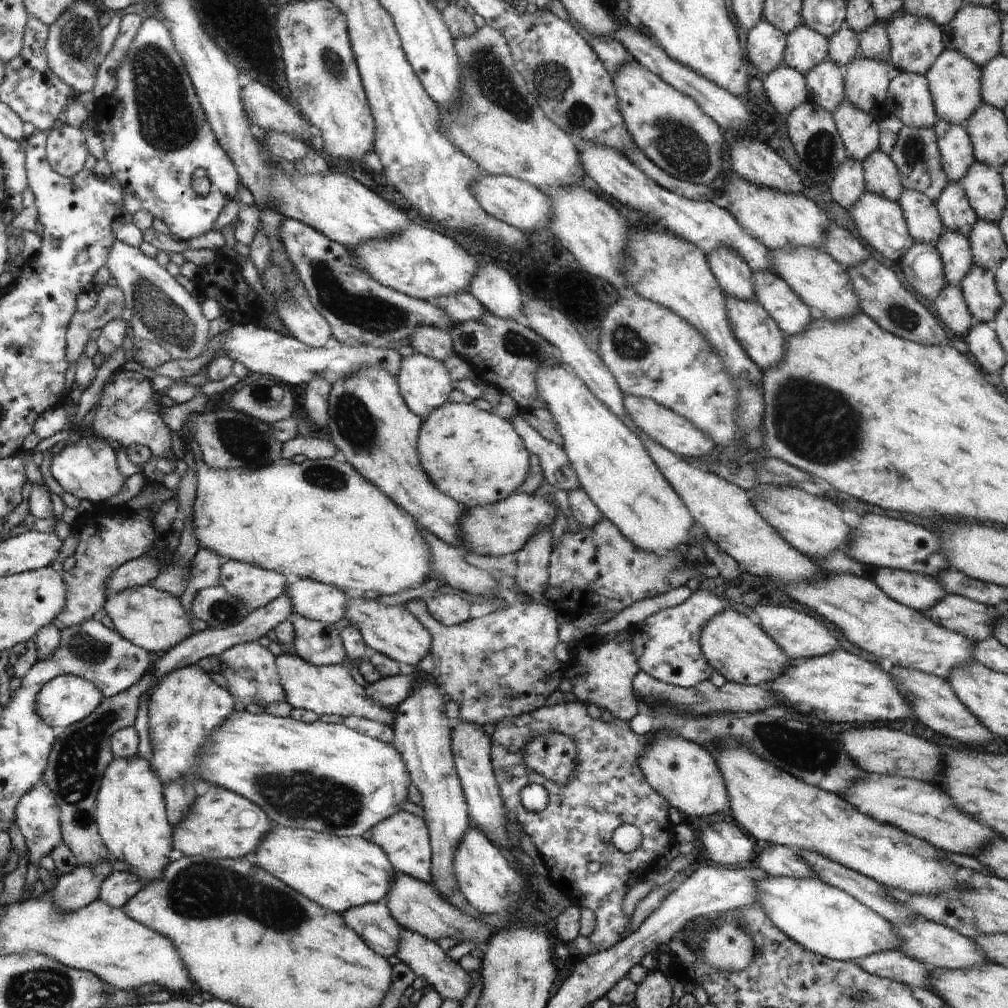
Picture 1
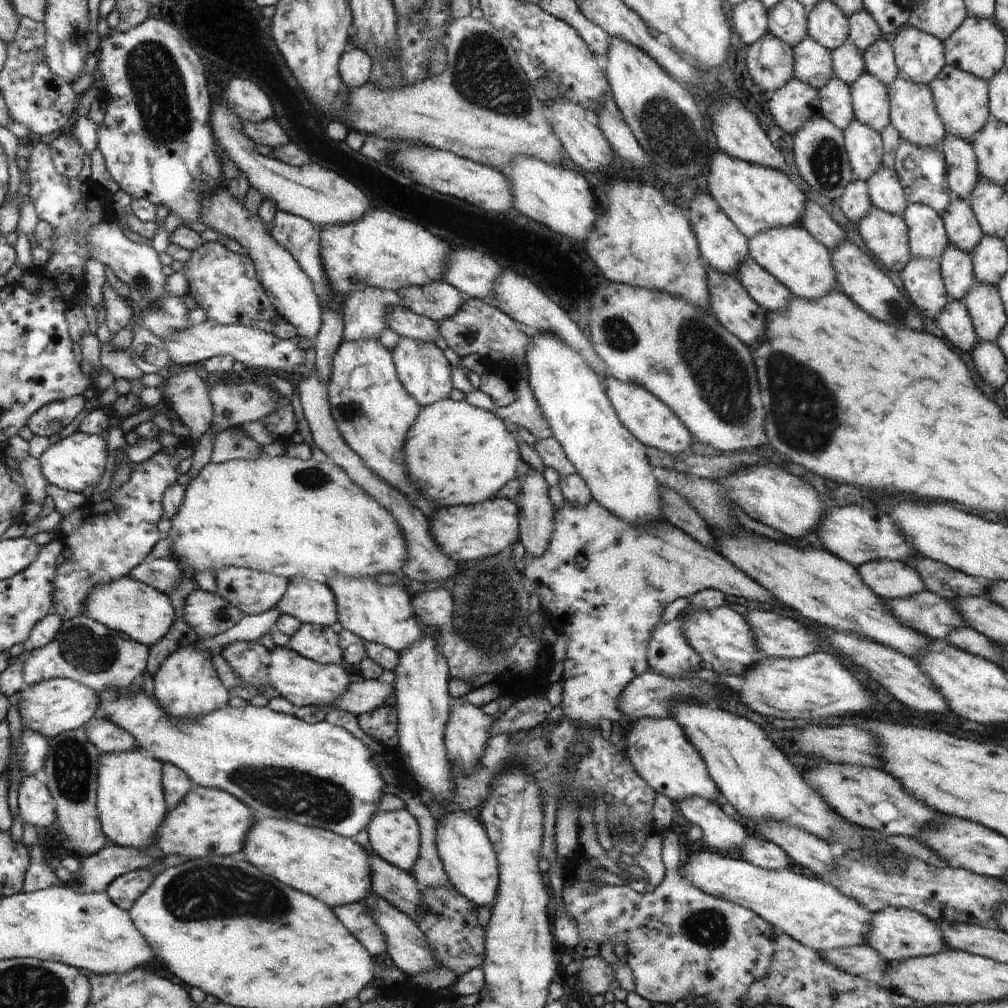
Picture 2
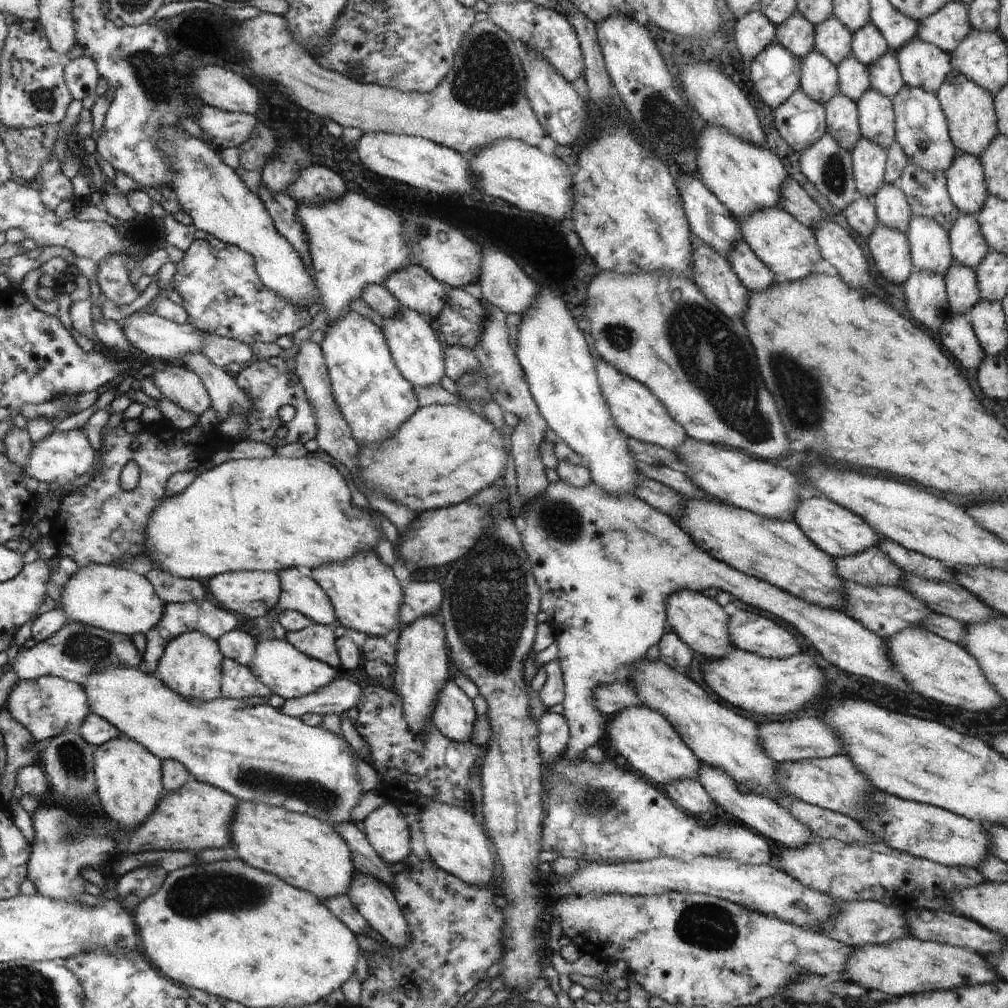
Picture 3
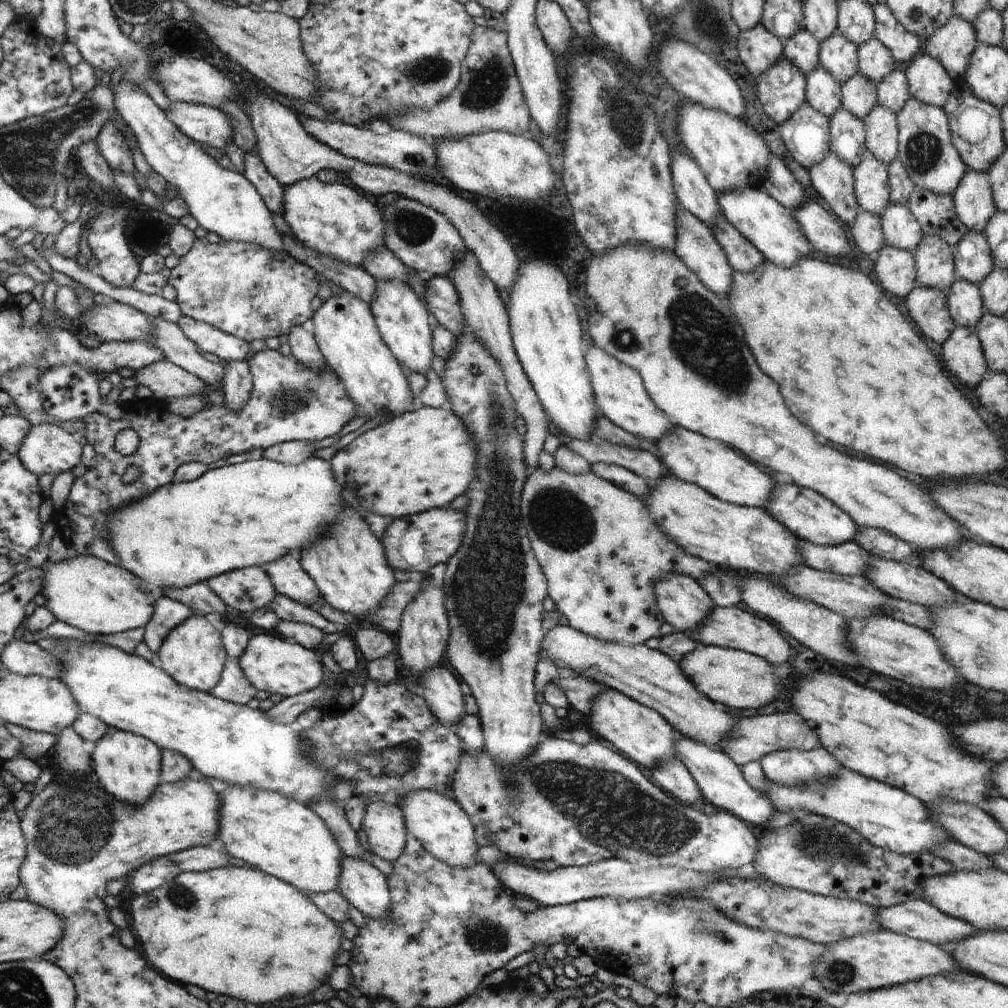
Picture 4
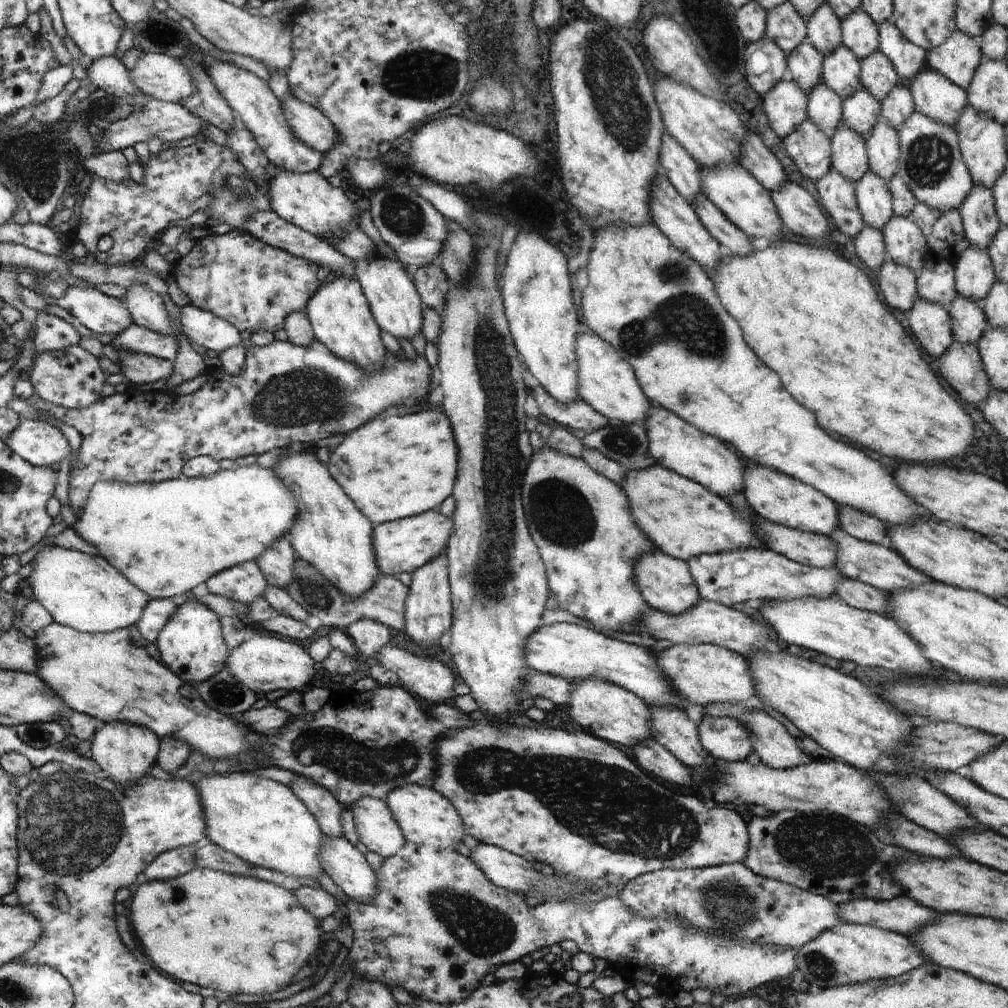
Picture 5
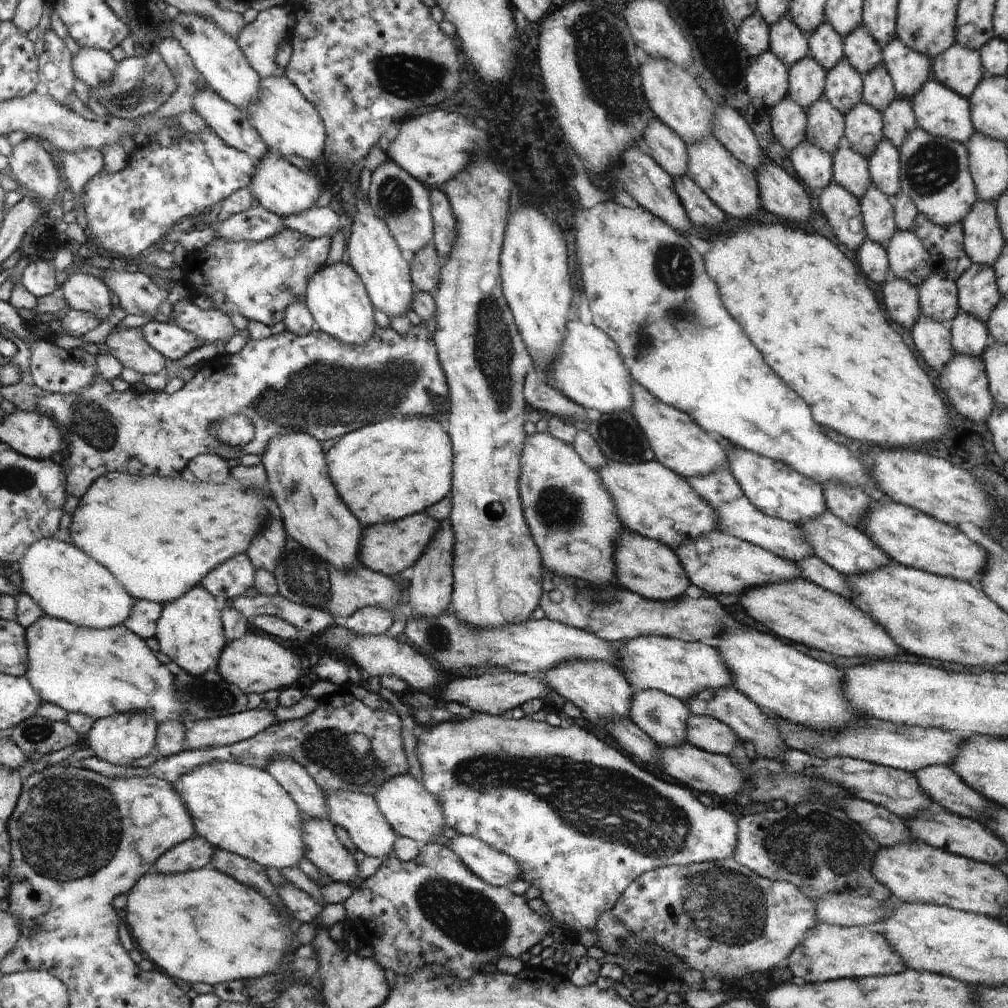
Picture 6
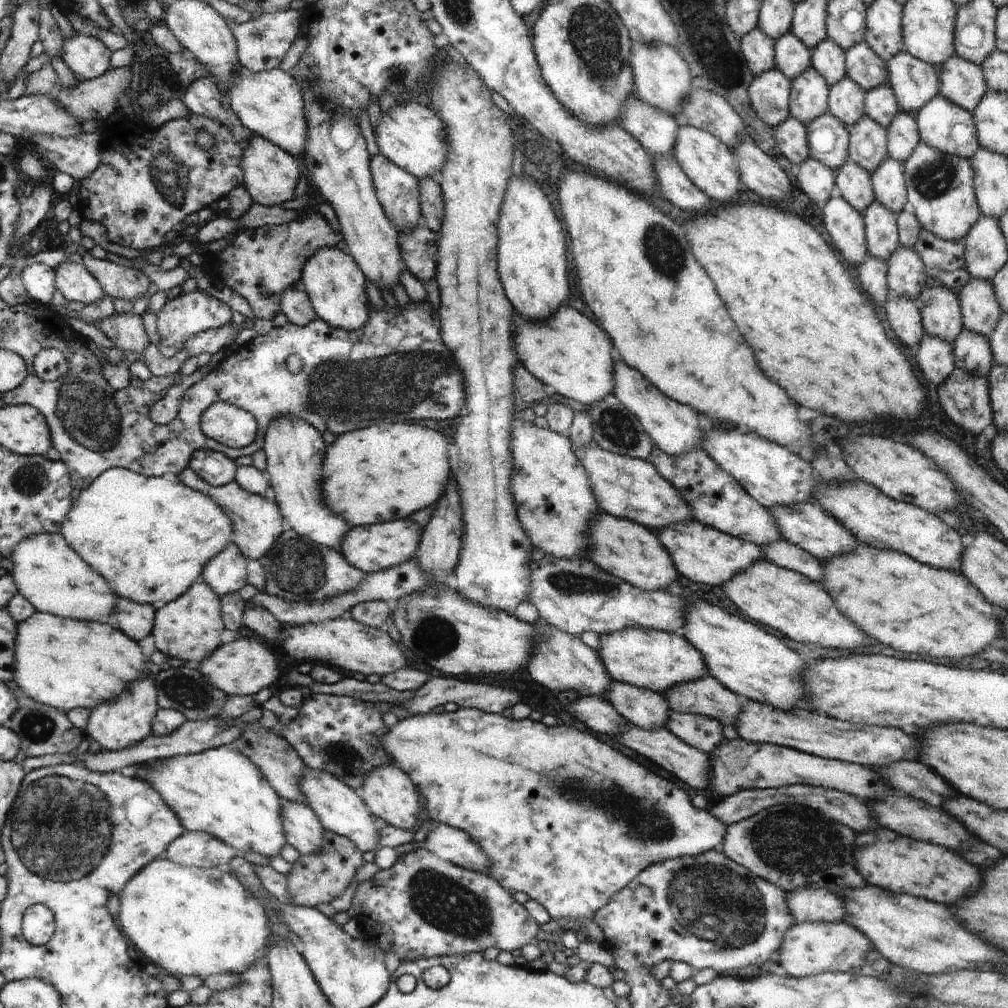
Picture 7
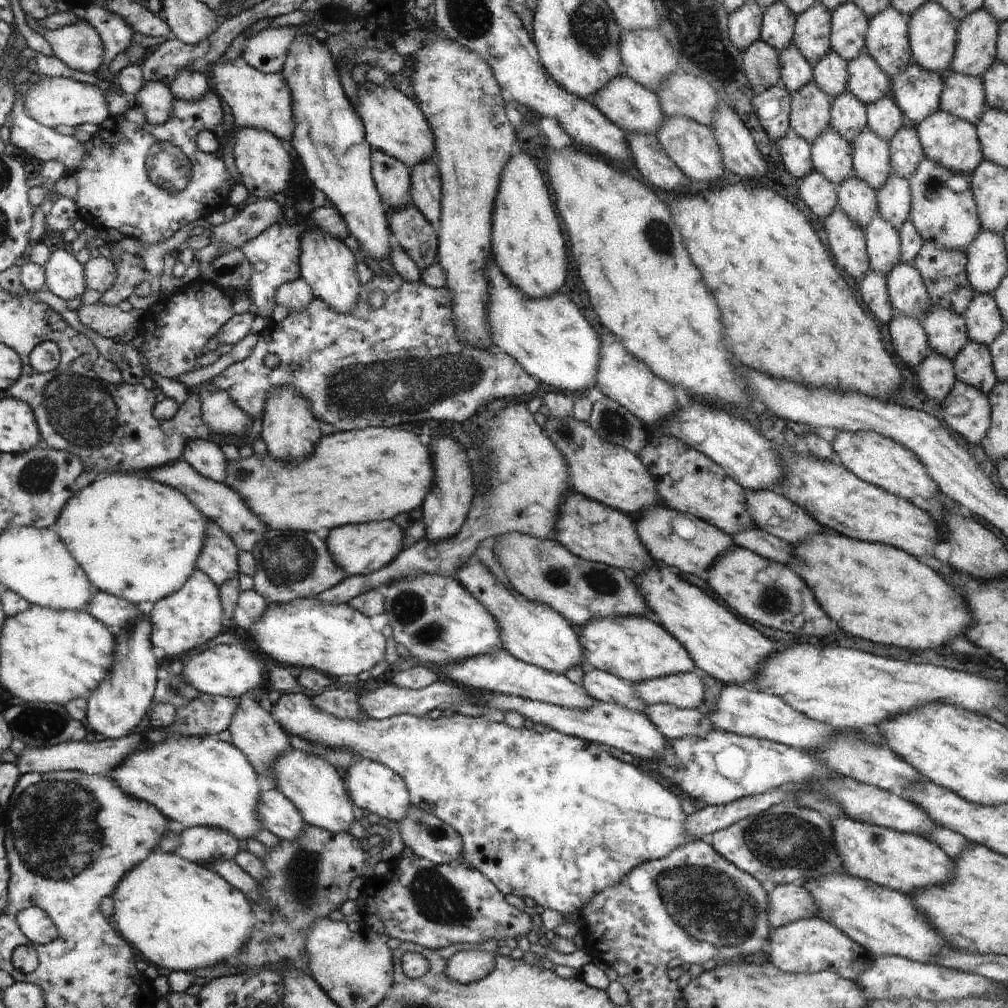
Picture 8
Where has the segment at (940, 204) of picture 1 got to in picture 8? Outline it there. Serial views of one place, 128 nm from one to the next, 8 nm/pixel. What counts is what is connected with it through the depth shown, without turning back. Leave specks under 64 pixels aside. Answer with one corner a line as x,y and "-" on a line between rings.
974,293
962,314
969,341
988,347
1001,332
1004,323
990,294

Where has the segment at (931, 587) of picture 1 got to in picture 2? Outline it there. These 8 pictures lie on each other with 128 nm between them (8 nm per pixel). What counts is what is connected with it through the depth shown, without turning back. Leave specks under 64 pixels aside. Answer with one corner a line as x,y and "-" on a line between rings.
870,560
855,567
859,580
880,599
898,599
911,596
924,589
918,574
899,561

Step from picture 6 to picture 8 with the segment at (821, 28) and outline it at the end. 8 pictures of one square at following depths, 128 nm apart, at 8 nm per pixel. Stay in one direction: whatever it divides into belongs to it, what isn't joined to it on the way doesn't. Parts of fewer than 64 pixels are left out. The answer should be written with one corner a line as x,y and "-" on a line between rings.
831,50
812,66
813,82
831,100
846,90
847,77
846,62

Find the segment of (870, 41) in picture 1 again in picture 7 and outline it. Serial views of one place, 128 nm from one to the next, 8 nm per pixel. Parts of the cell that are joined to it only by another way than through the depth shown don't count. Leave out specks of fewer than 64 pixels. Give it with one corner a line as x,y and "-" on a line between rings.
899,111
886,128
886,151
889,158
903,164
919,141
913,115

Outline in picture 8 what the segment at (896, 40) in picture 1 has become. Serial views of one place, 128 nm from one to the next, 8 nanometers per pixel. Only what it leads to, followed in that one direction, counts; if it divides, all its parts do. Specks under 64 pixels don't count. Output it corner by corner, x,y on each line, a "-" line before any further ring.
937,109
918,125
914,125
925,159
952,173
969,175
981,162
982,154
976,130
972,124

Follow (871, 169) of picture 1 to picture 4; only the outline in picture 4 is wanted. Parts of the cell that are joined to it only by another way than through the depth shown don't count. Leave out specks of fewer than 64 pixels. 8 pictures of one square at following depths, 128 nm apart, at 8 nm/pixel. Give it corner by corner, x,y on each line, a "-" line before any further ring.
890,202
877,218
884,244
913,255
922,238
922,230
907,207

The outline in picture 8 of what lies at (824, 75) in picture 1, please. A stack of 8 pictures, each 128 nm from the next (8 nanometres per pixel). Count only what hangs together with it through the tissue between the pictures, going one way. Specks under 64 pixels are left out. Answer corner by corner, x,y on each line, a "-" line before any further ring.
855,176
837,185
836,197
839,210
863,230
878,216
875,191

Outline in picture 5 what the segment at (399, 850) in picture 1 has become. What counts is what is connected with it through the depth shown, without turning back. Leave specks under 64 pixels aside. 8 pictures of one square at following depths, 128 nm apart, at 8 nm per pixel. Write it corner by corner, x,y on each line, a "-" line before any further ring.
360,796
344,807
351,813
358,842
368,851
384,859
404,845
403,835
384,801

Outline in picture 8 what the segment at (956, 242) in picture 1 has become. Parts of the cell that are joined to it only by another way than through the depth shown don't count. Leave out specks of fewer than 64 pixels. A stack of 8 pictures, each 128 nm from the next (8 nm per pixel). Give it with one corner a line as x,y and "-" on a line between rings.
969,340
952,360
952,371
957,381
987,396
997,382
987,347

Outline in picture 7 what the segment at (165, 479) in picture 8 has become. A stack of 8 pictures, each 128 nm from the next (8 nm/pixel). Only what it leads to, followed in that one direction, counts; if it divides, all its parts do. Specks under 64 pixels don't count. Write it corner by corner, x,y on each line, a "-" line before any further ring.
188,466
178,472
176,476
181,484
195,492
200,492
201,495
212,500
221,509
221,512
228,518
232,530
232,543
246,559
257,560
271,548
274,540
280,535
282,516
279,507
269,494
265,496
254,495
241,489
234,480
214,487
201,480

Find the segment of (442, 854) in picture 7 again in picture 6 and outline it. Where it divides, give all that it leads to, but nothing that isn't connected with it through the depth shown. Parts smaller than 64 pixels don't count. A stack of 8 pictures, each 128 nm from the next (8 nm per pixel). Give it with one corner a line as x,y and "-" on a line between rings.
469,835
450,838
444,845
483,882
495,887
505,887
518,880
520,871
512,858
495,850
482,840

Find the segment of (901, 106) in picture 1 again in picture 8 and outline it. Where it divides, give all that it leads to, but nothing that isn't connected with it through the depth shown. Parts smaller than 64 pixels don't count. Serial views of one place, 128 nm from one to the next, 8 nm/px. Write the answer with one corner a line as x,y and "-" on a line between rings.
921,159
907,180
910,192
908,219
924,242
932,242
946,251
964,254
975,235
981,230
976,204
970,189
970,176
952,173
929,159

